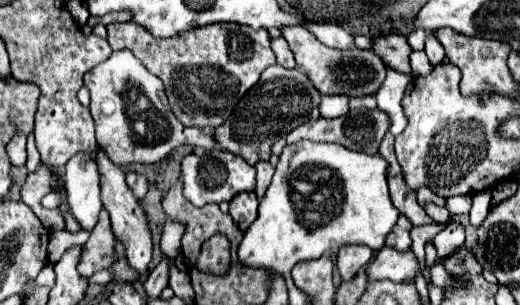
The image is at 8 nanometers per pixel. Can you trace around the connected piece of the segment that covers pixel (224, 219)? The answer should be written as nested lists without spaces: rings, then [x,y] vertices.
[[[180,180],[172,184],[172,188],[168,190],[168,194],[166,194],[164,200],[162,200],[162,206],[164,206],[164,212],[166,212],[174,222],[184,224],[186,230],[184,230],[184,234],[182,234],[182,254],[184,254],[190,262],[196,260],[196,254],[200,252],[200,246],[202,246],[212,234],[216,234],[216,232],[222,232],[222,234],[228,236],[228,240],[232,242],[232,252],[236,252],[242,236],[244,236],[244,232],[238,230],[238,226],[234,224],[232,216],[230,216],[230,214],[224,214],[224,212],[218,208],[218,204],[208,204],[208,206],[202,206],[202,208],[192,206],[192,204],[184,198],[184,194],[182,194],[182,182],[180,182]]]

